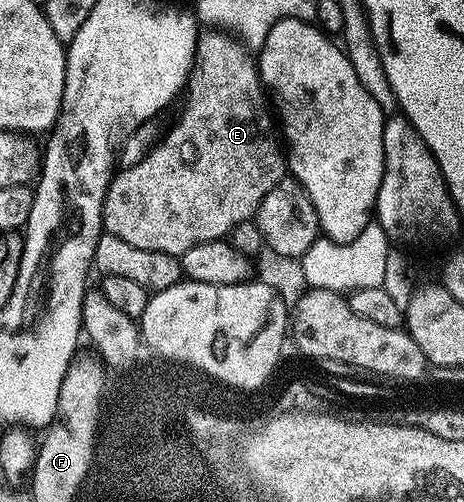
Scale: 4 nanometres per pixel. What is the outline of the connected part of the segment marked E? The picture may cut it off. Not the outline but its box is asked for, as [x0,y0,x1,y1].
[101,35,287,257]

